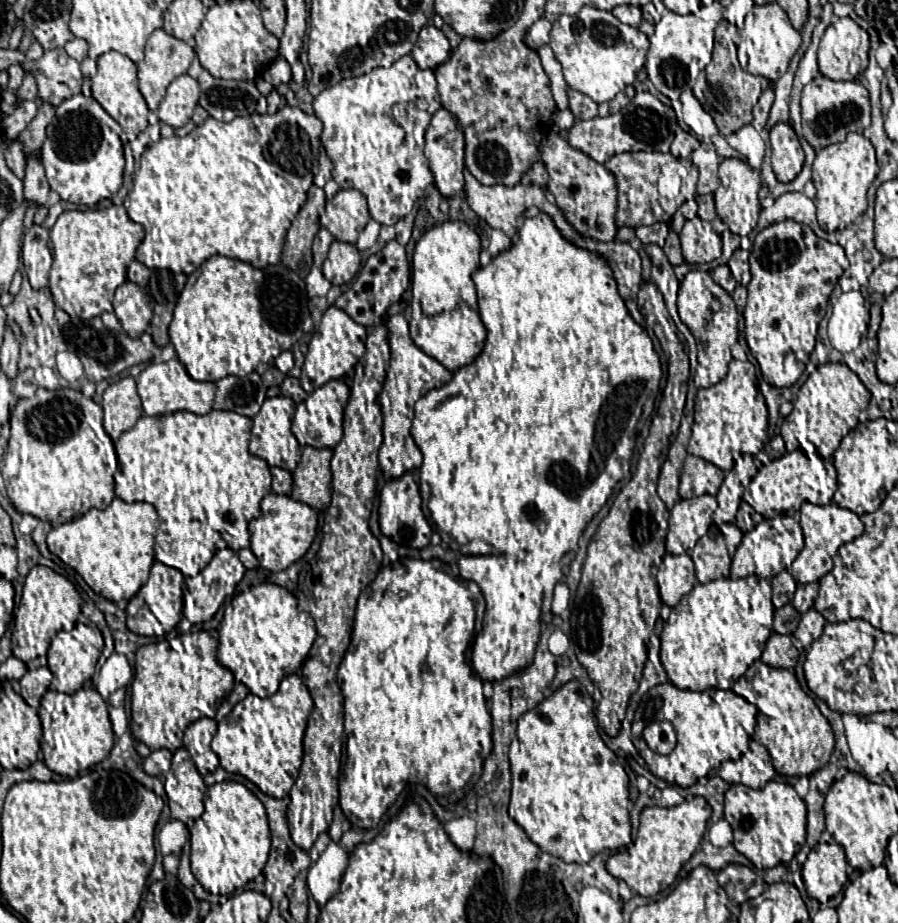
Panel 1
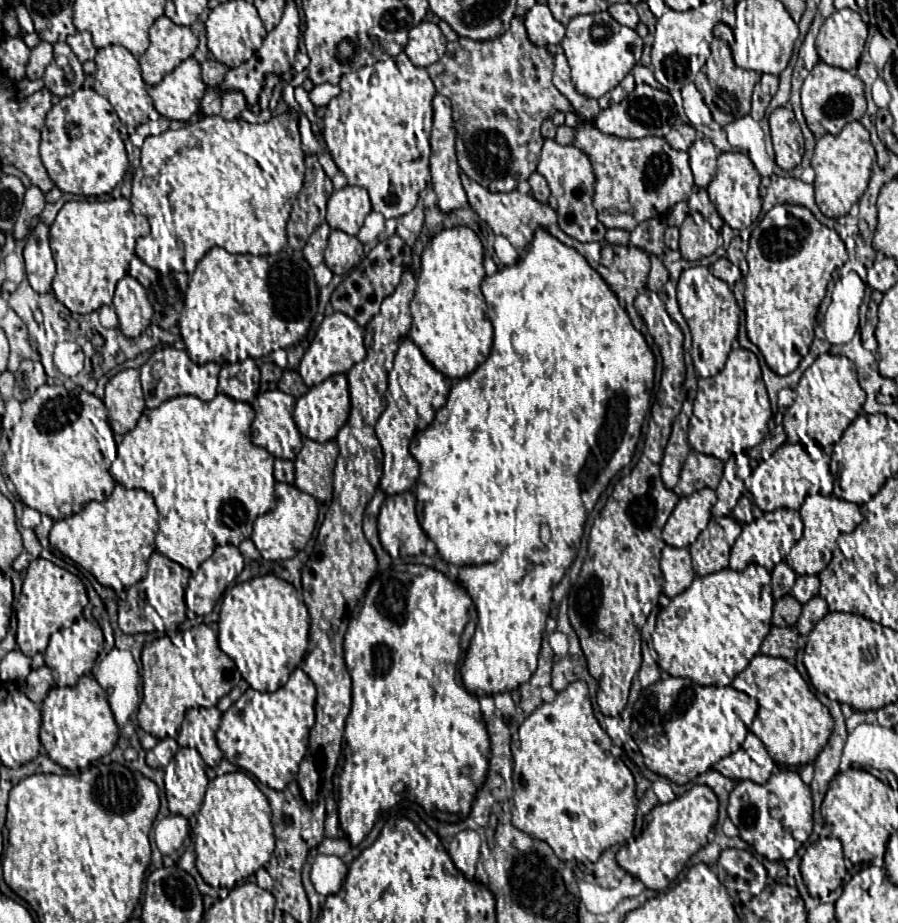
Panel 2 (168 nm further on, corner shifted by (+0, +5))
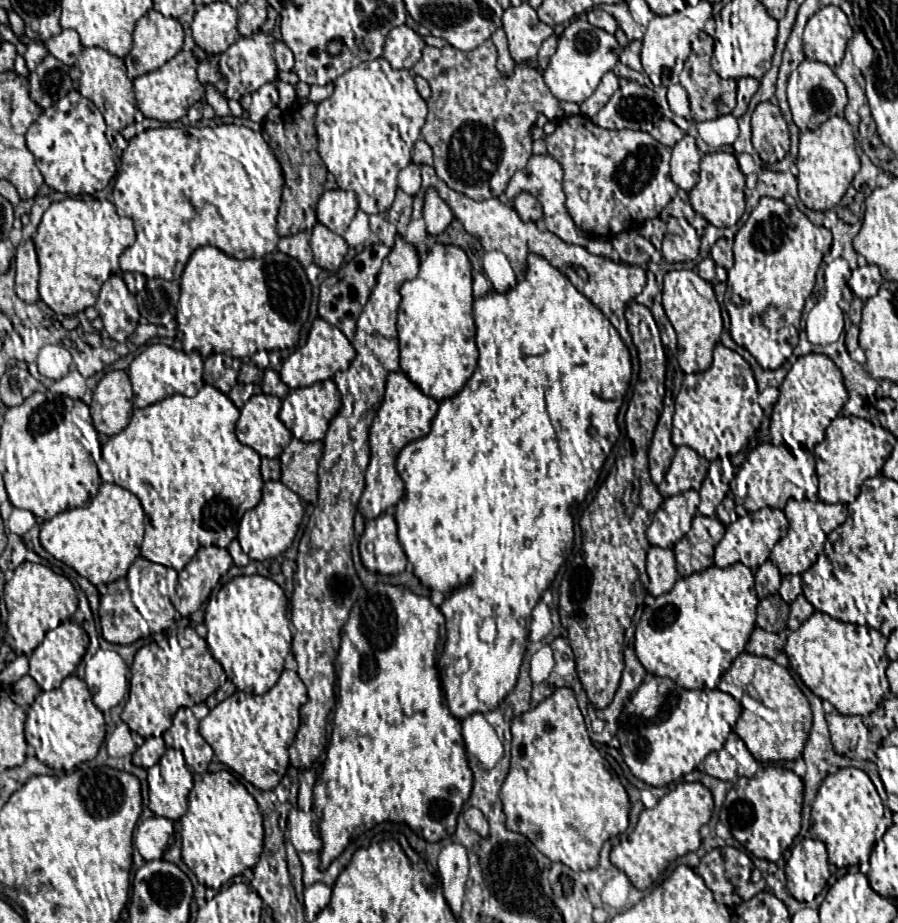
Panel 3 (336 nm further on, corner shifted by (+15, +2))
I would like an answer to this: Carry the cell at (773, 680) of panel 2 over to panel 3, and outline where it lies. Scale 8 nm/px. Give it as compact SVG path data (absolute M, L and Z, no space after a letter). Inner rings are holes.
M740 653L718 683L720 691L730 693L742 705L742 715L734 731L760 761L794 761L802 755L812 727L812 711L806 695L796 685L788 669L768 657Z

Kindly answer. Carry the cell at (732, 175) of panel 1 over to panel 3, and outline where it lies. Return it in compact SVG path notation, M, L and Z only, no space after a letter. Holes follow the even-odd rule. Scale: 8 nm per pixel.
M718 151L706 153L700 161L700 181L688 193L690 205L714 227L732 227L744 213L744 173L738 167L738 161L732 153Z

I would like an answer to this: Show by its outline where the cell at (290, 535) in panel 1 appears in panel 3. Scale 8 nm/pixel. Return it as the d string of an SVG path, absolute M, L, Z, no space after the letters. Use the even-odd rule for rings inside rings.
M266 481L262 487L260 503L248 509L240 521L238 541L242 545L242 551L254 561L266 561L282 555L292 545L302 517L304 517L302 499L282 481Z

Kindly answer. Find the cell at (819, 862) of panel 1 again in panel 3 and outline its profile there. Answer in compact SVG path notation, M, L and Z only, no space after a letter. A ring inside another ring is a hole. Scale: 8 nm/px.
M818 839L800 841L786 862L785 875L786 888L798 901L814 901L830 877L824 843Z

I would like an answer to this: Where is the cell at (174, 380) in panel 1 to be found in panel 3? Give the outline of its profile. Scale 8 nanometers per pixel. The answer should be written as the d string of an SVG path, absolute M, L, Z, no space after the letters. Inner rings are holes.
M156 343L144 349L132 363L130 363L130 381L134 389L134 405L136 407L148 407L164 397L172 395L188 395L194 397L198 389L204 385L202 381L202 369L204 369L204 359L198 351L194 353L184 353L174 347Z

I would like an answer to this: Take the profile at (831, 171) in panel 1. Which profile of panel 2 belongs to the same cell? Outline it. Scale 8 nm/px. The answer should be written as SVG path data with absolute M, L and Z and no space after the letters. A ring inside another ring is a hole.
M861 122L847 124L837 136L825 134L817 140L811 159L811 168L815 170L815 202L827 218L847 216L851 206L859 202L859 198L867 190L873 160L875 148L871 146L869 132Z

